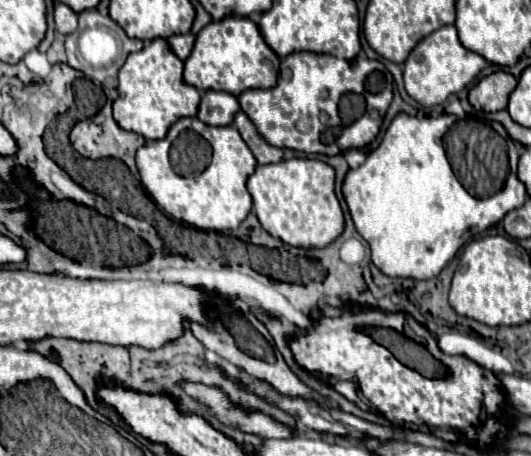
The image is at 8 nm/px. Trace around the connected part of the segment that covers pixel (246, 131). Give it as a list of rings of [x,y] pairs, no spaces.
[[[243,111],[237,113],[233,125],[237,127],[237,131],[241,133],[243,141],[245,141],[245,143],[249,145],[249,149],[253,151],[253,155],[255,155],[255,159],[257,159],[259,165],[279,163],[279,161],[283,159],[283,149],[269,145],[269,143],[257,133],[257,129],[253,127],[253,123],[249,121],[249,117],[247,117]]]

